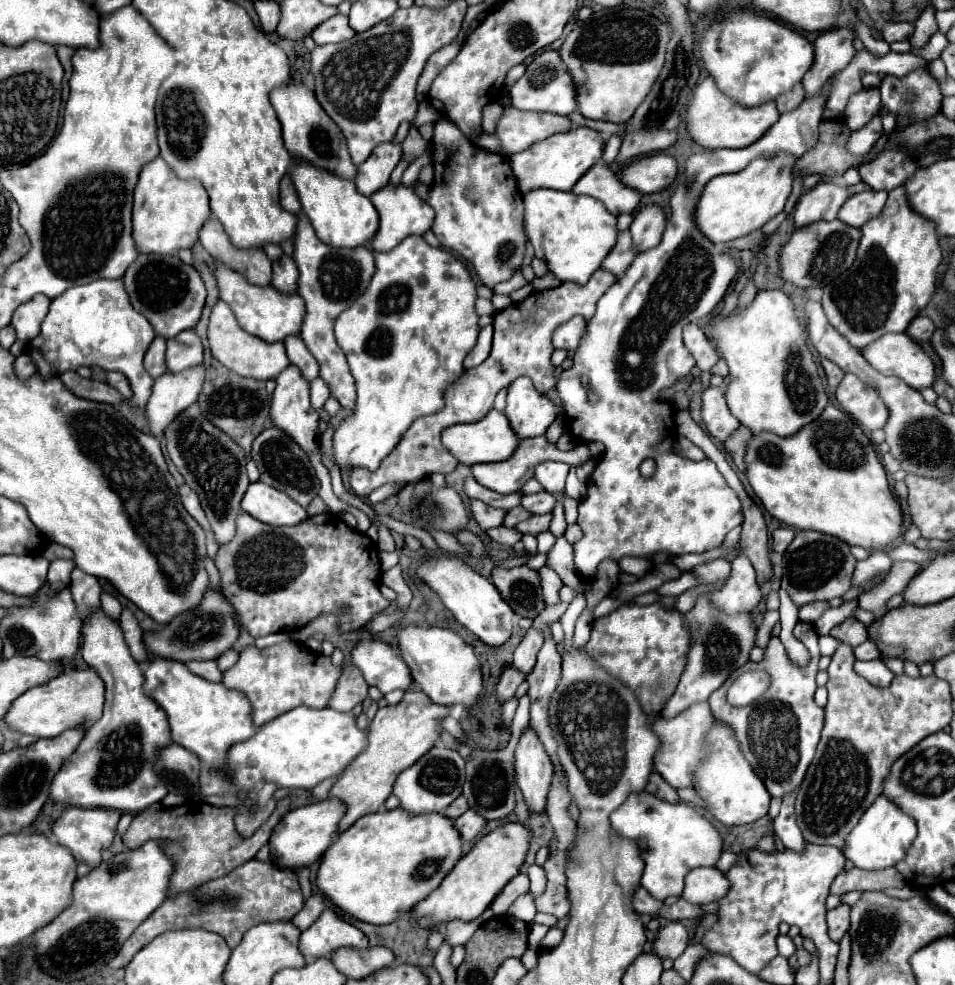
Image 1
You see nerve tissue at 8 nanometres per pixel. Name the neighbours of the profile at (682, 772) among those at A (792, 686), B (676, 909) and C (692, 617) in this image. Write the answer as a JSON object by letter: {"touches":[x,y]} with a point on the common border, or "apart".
{"A":{"touches":[711,710]},"B":"apart","C":{"touches":[683,710]}}

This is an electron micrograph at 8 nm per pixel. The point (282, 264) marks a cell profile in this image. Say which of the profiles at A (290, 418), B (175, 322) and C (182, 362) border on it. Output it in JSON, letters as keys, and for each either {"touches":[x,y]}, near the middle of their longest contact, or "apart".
{"A":"apart","B":"apart","C":"apart"}

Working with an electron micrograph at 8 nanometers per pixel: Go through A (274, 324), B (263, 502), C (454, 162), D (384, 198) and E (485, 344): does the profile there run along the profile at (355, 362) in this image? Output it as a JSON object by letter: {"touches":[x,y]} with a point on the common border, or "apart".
{"A":"apart","B":"apart","C":{"touches":[449,250]},"D":{"touches":[398,243]},"E":{"touches":[470,349]}}

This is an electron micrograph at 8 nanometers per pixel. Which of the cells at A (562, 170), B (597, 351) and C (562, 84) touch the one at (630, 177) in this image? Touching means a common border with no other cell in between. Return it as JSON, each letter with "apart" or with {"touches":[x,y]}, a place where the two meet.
{"A":"apart","B":{"touches":[674,179]},"C":"apart"}

